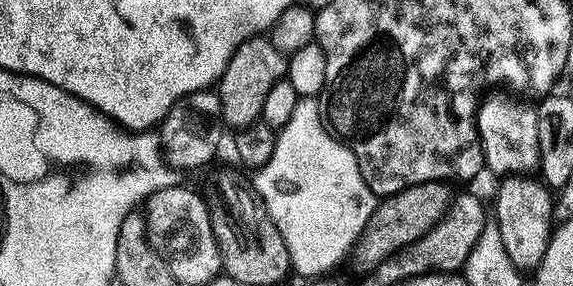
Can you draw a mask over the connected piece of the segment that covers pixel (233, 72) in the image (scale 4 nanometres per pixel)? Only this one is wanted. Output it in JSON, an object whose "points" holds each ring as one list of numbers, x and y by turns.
{"points":[[270,38,247,39,229,57,225,73,220,77,217,90,217,111,229,126,234,129,248,128,262,116,265,96,277,81,287,73,287,59,271,44]]}

